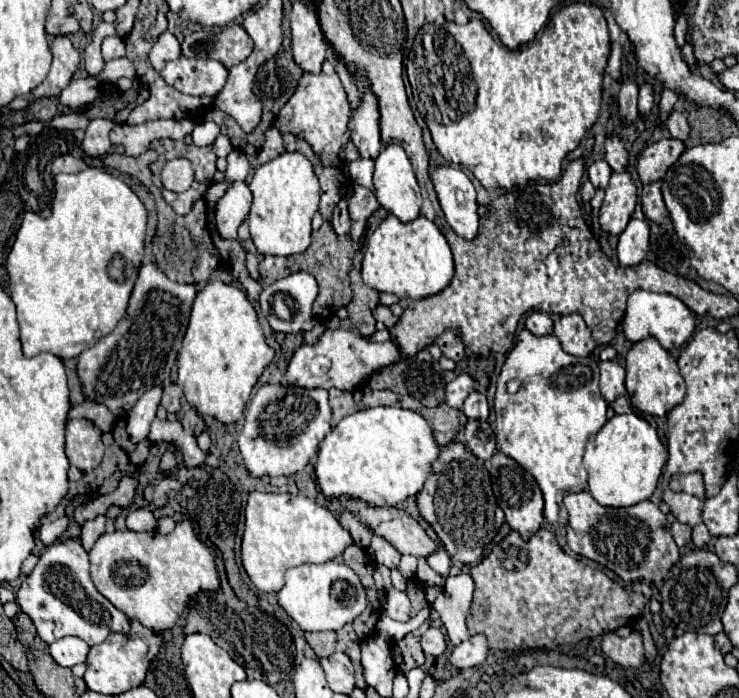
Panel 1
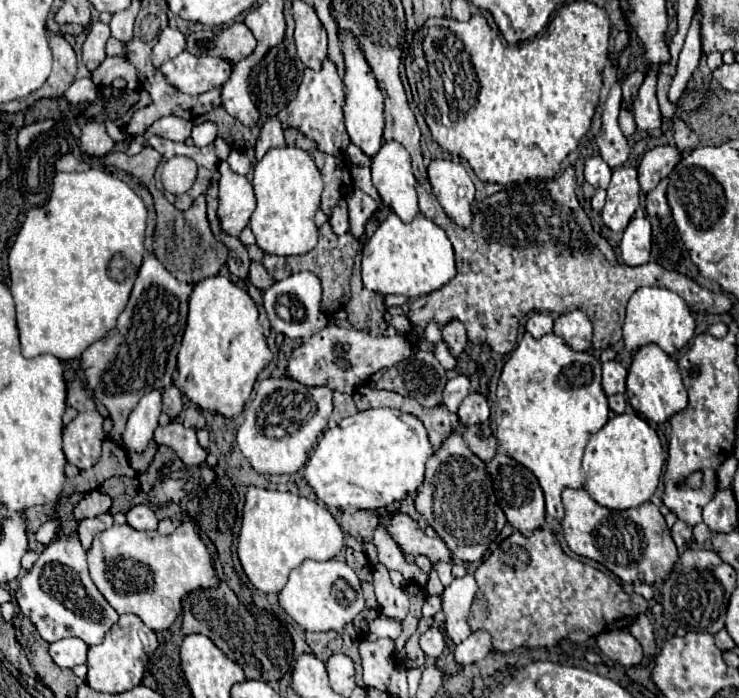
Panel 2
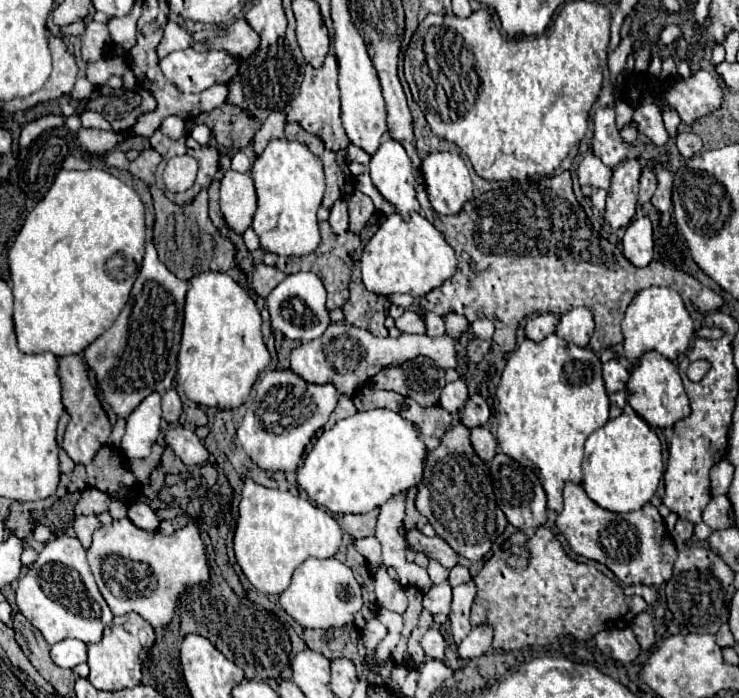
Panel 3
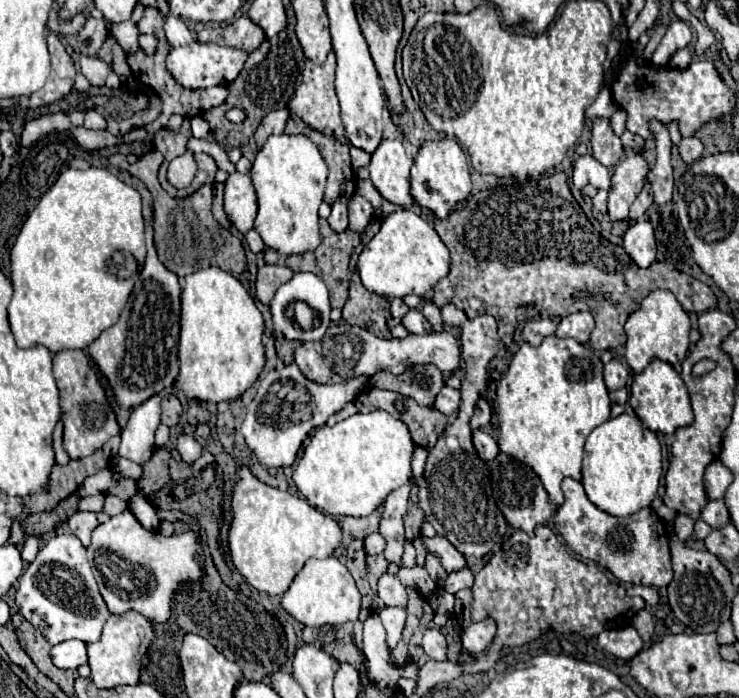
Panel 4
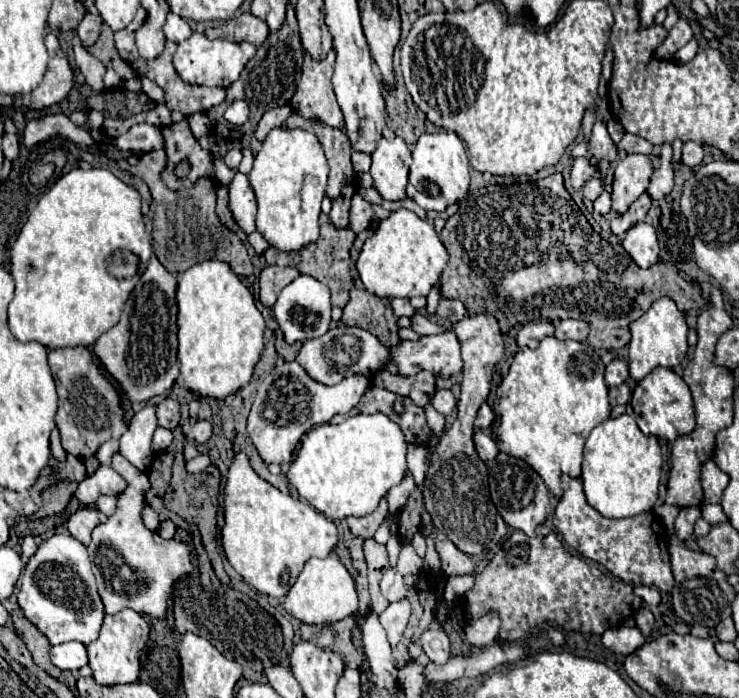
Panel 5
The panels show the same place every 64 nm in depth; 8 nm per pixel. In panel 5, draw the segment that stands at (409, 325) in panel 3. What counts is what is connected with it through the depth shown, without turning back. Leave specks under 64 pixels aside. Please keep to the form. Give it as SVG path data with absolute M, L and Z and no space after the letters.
M416 312L416 314L410 318L410 322L412 322L410 328L412 328L416 334L420 334L420 336L426 336L426 334L440 334L440 332L446 330L444 326L440 326L440 324L436 324L436 322L432 322L432 320L428 320L428 318L422 316L420 312Z

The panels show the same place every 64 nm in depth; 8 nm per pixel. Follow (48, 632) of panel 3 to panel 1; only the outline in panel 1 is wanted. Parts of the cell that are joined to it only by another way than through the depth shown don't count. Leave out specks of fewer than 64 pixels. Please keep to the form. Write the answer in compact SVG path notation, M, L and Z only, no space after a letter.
M62 540L46 548L40 556L34 572L24 578L16 602L26 612L40 638L48 644L64 636L78 636L86 644L96 646L106 640L110 632L130 632L130 618L112 606L90 580L88 572L88 552L82 548L80 540Z

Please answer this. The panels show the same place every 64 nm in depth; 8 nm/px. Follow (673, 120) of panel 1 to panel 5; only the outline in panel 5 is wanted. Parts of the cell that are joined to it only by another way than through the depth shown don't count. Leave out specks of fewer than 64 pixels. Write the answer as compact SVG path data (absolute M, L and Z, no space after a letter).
M684 142L682 146L682 162L690 168L696 168L702 164L702 158L704 158L704 152L702 152L702 146L696 144L696 142Z

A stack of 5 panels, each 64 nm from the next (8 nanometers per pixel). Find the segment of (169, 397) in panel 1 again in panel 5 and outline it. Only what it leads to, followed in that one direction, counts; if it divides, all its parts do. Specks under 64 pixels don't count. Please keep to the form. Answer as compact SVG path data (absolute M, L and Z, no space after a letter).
M164 398L158 404L158 426L164 426L168 430L174 430L180 422L180 404L172 398Z

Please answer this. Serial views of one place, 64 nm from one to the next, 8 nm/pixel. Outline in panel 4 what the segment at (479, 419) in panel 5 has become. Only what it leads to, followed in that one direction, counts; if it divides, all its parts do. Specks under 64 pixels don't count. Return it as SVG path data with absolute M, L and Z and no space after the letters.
M480 398L480 400L476 402L476 406L474 406L474 414L472 414L472 418L470 418L470 426L472 426L472 428L482 428L482 426L486 426L486 424L490 422L490 414L492 414L490 405L484 398Z

